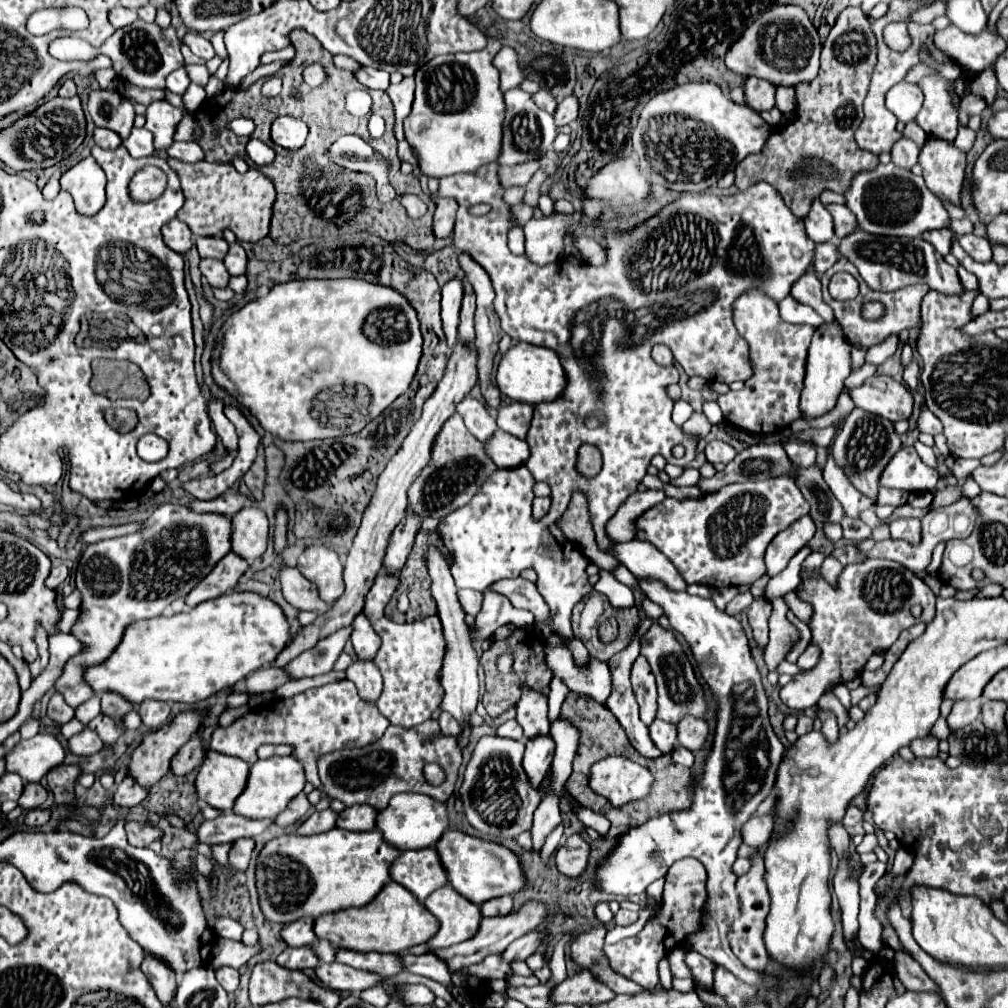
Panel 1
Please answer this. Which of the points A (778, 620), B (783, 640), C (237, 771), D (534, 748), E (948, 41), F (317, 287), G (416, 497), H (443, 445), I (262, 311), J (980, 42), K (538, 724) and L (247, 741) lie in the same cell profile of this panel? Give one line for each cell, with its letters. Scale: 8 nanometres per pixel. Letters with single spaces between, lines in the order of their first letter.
A B
C
D
E J
F I
G H
K
L

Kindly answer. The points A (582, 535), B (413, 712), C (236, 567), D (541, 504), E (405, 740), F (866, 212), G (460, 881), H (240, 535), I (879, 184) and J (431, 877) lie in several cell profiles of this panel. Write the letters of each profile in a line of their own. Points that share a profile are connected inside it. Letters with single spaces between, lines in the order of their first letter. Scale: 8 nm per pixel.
A
B
C
D
E
F I
G
H
J

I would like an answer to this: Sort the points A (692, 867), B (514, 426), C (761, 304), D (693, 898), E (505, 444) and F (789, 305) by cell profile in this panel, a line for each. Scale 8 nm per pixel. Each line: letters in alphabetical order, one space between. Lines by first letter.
A D
B
C
E
F

